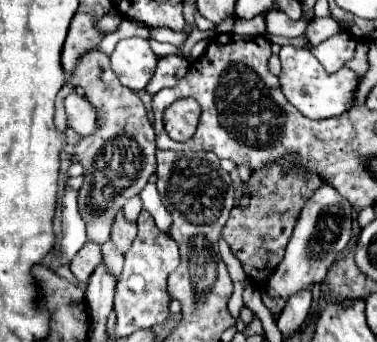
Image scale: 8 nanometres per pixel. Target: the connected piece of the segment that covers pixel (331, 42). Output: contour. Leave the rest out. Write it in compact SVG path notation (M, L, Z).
M344 31L344 33L338 33L338 35L326 39L324 43L316 45L312 49L312 53L328 73L334 73L334 71L342 69L346 65L346 61L350 61L354 57L354 49L356 49L354 37L350 37L350 33Z

